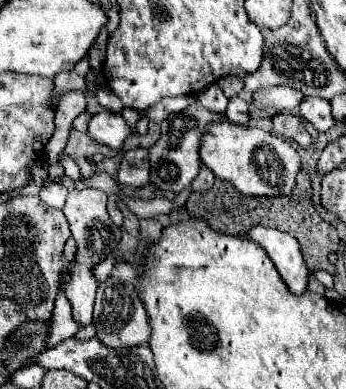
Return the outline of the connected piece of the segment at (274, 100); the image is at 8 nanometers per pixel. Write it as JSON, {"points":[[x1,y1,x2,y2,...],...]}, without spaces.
{"points":[[273,86,273,88,261,88,261,92,253,94,255,108,275,108,275,110,293,110,301,104,303,94,289,86]]}

